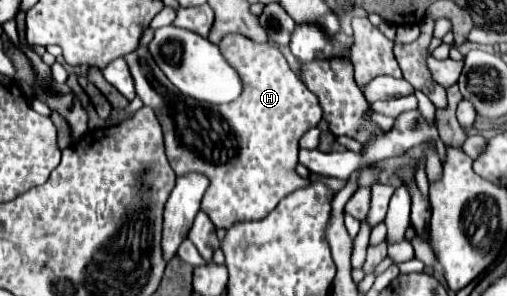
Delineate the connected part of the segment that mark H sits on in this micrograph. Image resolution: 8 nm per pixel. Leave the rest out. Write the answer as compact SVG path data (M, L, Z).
M228 33L218 47L242 81L240 97L228 105L210 105L178 93L154 65L146 47L138 47L124 59L130 65L138 97L154 109L162 125L166 155L174 173L206 175L210 187L202 197L200 209L216 227L230 229L240 221L264 219L280 199L312 185L310 179L296 173L298 141L308 129L318 125L322 109L314 93L302 87L302 81L288 67L276 45Z

